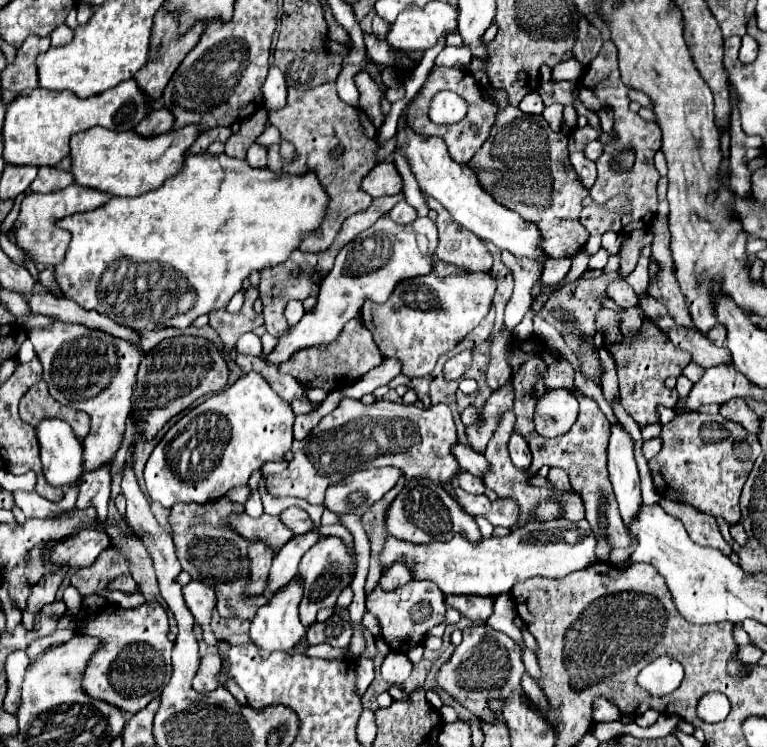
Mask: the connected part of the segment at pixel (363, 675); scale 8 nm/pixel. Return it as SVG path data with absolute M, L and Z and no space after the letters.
M360 657L355 666L356 691L363 695L375 677L374 665L371 659Z

